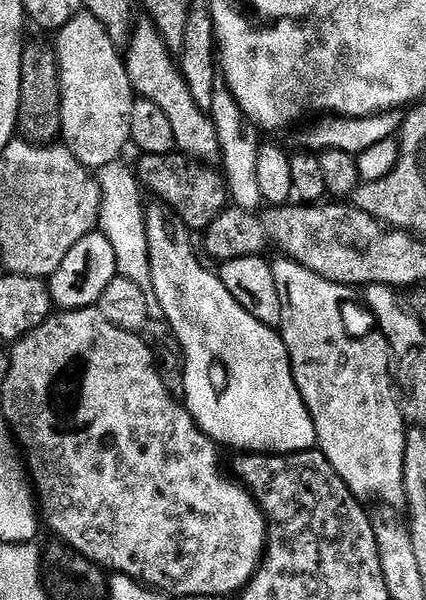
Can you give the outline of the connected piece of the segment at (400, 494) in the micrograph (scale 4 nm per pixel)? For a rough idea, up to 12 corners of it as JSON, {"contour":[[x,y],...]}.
{"contour":[[271,262],[317,449],[356,498],[405,503],[409,426],[352,287]]}

